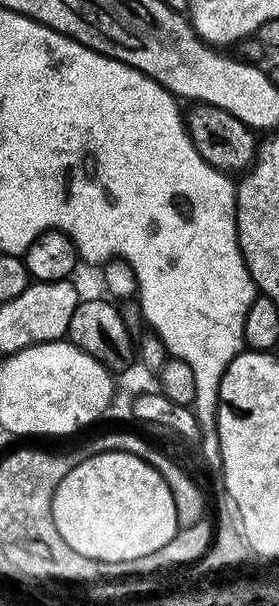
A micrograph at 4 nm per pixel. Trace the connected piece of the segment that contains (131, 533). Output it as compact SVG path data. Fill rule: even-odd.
M115 450L85 458L68 472L68 476L64 476L64 480L60 480L54 493L52 516L56 532L60 532L64 544L68 544L68 548L72 548L79 559L91 558L101 562L136 560L136 556L148 556L148 552L164 548L164 544L168 544L168 540L172 540L180 529L174 492L161 472L136 454Z

